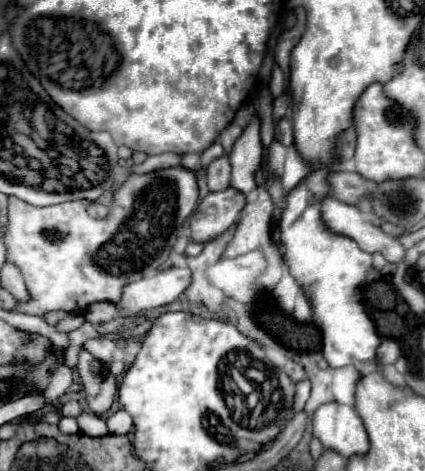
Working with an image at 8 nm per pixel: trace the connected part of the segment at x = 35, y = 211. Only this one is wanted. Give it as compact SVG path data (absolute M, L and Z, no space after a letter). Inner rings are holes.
M185 166L163 168L149 174L135 174L135 172L127 174L125 182L113 194L109 214L103 220L95 222L85 212L83 202L71 200L71 202L37 208L11 196L9 222L3 230L3 238L7 244L7 262L15 264L21 270L31 294L29 302L17 304L17 312L43 316L49 310L65 310L65 312L83 314L91 302L97 300L117 302L121 296L121 288L125 284L155 272L167 260L183 222L197 206L197 198L199 198L197 172Z

